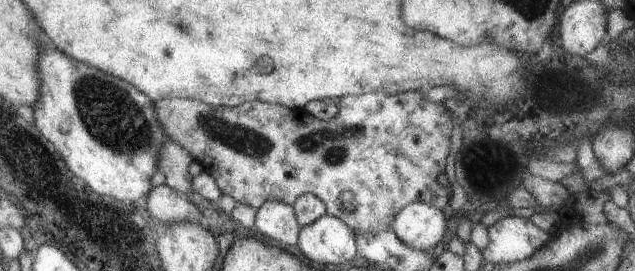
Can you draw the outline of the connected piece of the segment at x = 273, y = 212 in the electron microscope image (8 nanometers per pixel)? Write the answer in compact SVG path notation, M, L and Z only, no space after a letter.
M264 201L255 211L256 231L281 245L297 245L299 225L290 205L280 201Z

